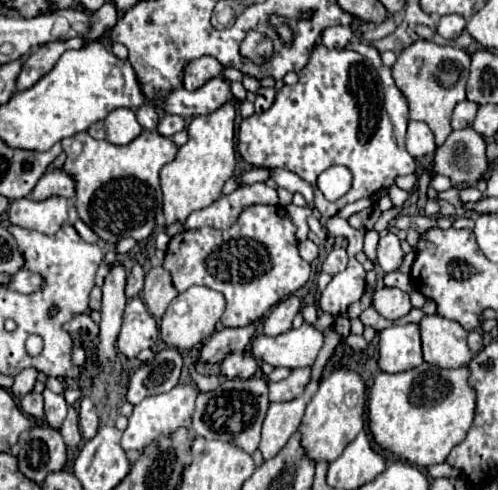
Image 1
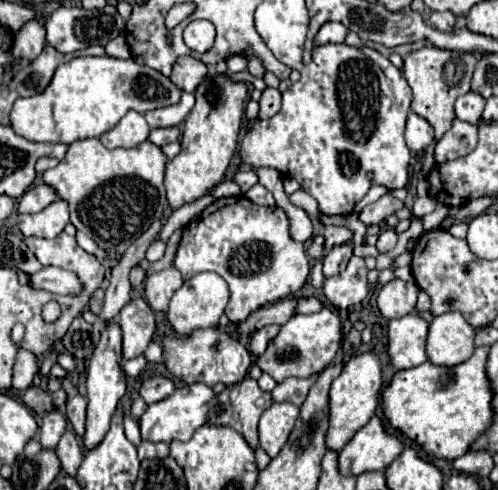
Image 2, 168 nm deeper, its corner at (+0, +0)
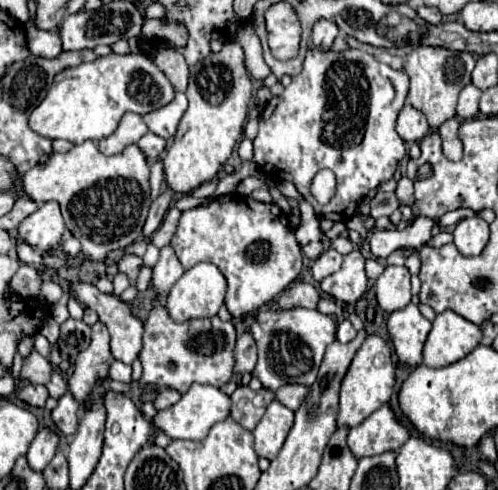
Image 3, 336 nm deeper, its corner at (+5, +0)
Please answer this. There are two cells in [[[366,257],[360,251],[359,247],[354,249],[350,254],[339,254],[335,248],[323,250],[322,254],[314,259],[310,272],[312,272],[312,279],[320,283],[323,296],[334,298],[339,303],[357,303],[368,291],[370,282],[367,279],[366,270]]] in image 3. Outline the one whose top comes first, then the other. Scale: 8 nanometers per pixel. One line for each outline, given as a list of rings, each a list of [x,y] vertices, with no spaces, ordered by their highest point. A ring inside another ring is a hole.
[[[359,247],[345,255],[341,268],[321,280],[321,294],[342,304],[357,303],[370,286],[365,264],[366,257]]]
[[[335,248],[323,250],[322,254],[314,259],[310,272],[312,272],[312,279],[320,283],[326,276],[337,272],[343,263],[344,257],[339,254]]]

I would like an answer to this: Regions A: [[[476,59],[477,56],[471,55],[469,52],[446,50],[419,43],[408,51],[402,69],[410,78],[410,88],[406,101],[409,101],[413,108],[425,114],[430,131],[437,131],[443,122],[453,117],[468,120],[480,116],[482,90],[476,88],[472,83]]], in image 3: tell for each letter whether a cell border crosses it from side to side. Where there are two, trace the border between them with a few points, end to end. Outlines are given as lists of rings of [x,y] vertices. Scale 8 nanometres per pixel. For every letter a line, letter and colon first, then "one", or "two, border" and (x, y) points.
A: two, border (471, 83), (458, 94), (455, 107), (456, 116)

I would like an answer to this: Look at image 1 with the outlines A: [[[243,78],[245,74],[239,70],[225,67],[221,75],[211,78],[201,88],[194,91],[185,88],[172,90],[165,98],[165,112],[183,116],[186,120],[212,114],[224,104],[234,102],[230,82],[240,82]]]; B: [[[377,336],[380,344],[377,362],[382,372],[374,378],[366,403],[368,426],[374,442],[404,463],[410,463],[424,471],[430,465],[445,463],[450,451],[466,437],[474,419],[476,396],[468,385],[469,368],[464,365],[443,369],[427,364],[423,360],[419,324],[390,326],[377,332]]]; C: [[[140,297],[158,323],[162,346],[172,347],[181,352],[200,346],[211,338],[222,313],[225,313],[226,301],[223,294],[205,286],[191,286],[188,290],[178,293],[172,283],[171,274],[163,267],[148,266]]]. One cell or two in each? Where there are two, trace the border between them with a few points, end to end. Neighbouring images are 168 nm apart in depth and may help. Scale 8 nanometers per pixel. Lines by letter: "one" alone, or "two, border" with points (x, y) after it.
A: one
B: two, border (424, 360), (416, 367), (406, 371), (396, 373), (382, 372)
C: two, border (179, 293), (167, 305), (158, 323)

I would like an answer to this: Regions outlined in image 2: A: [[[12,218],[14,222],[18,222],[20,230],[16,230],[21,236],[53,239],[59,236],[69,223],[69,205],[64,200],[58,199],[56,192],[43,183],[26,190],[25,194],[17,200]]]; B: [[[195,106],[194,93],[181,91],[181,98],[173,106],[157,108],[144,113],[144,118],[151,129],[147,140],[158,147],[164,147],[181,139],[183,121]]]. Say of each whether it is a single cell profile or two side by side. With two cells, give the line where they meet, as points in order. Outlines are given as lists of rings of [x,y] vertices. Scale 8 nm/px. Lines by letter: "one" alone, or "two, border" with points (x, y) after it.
A: two, border (57, 199), (54, 199), (39, 211), (19, 213), (14, 218)
B: two, border (179, 127), (170, 126), (151, 129)

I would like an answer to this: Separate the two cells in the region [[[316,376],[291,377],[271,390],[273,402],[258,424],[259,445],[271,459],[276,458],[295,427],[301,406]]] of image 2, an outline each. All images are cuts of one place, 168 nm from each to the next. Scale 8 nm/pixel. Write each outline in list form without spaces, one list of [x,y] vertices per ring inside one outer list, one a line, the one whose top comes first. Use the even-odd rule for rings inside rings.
[[[311,376],[311,378],[291,377],[282,383],[277,383],[277,386],[271,390],[273,402],[289,402],[289,404],[301,406],[306,401],[315,377],[316,376]]]
[[[272,402],[262,413],[258,424],[259,445],[271,459],[278,456],[288,441],[299,412],[299,406],[289,402]]]

